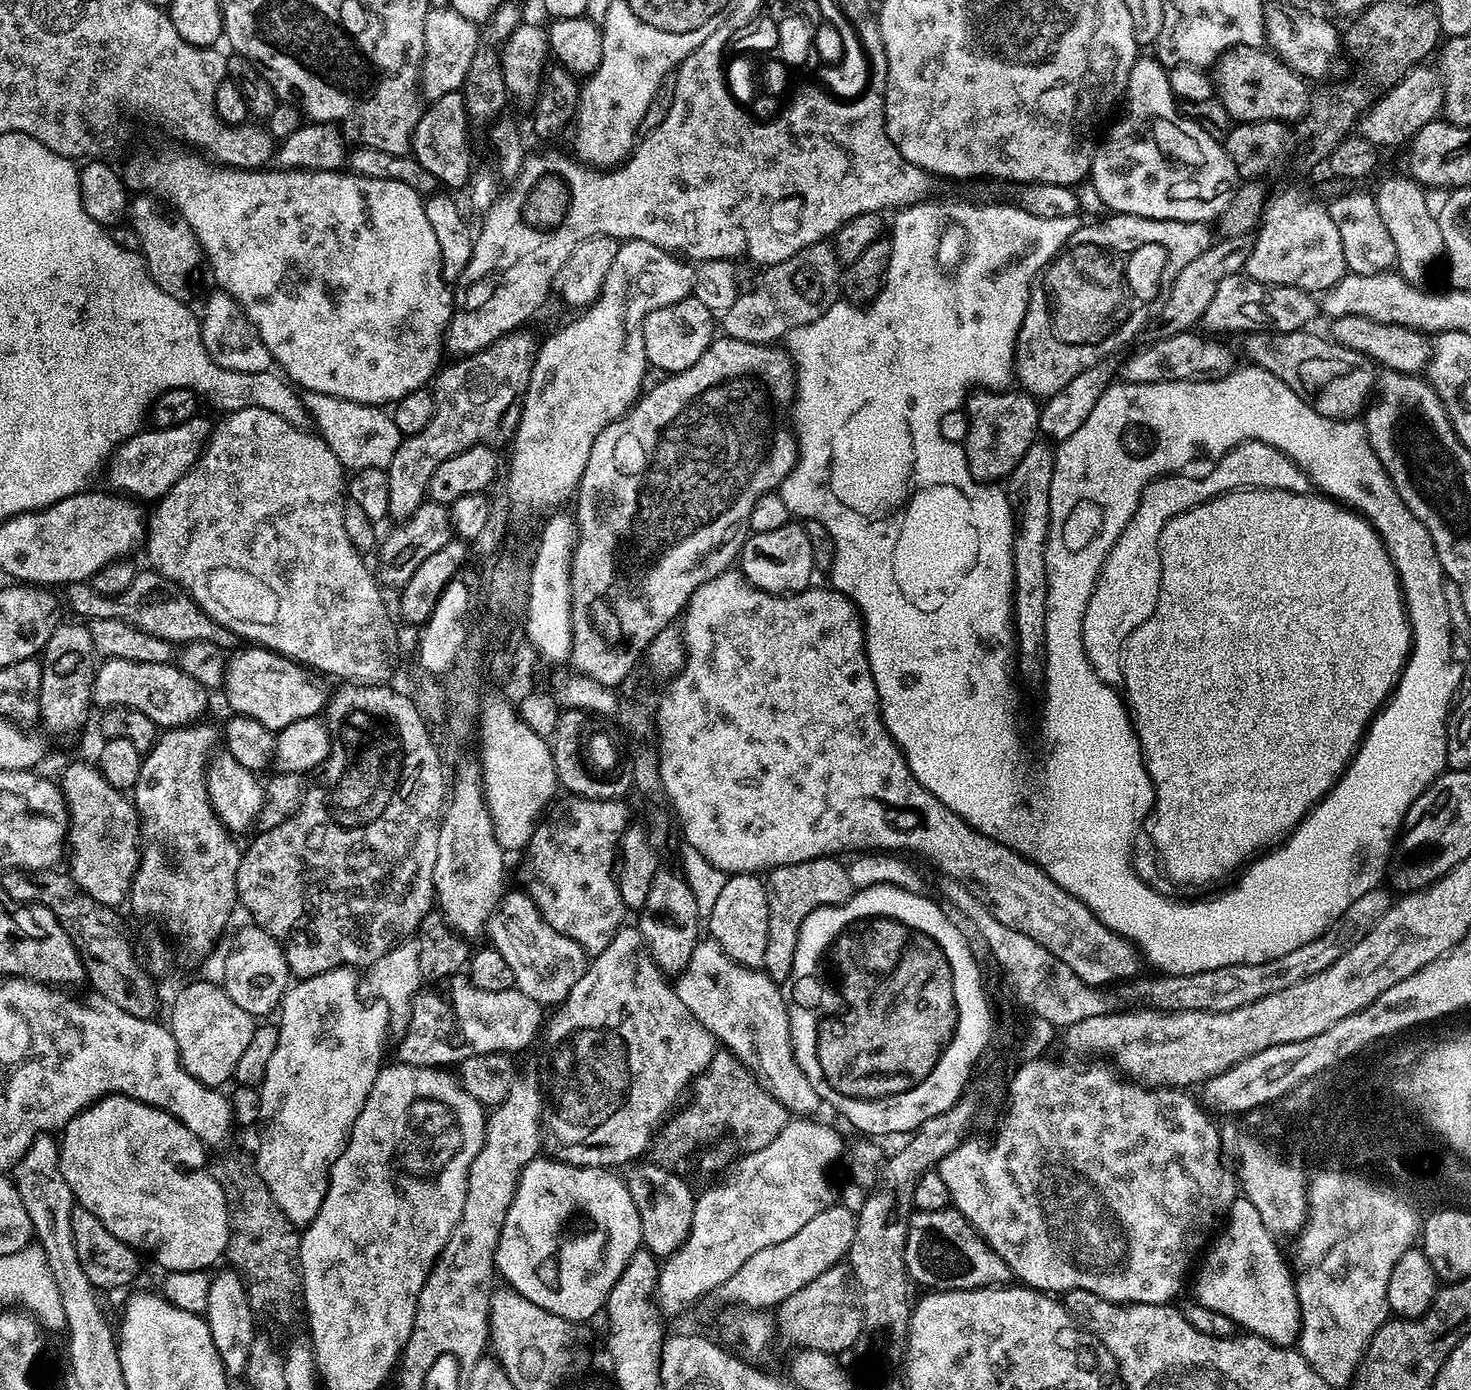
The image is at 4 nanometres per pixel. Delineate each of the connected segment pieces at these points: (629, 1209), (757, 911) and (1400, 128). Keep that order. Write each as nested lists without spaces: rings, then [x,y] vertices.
[[[537,1158],[529,1162],[522,1170],[520,1181],[514,1194],[514,1202],[510,1202],[510,1210],[506,1210],[506,1222],[502,1222],[502,1234],[496,1247],[496,1270],[503,1283],[522,1298],[534,1302],[534,1306],[542,1306],[542,1310],[550,1310],[550,1314],[558,1314],[558,1318],[566,1318],[573,1322],[588,1320],[591,1316],[601,1315],[607,1305],[610,1290],[614,1290],[614,1282],[622,1274],[624,1267],[630,1262],[635,1252],[641,1251],[642,1243],[638,1222],[638,1210],[634,1206],[634,1198],[630,1198],[630,1190],[623,1179],[616,1177],[617,1173],[602,1168],[579,1168],[577,1164],[562,1164],[555,1158]]]
[[[737,872],[729,875],[722,886],[722,894],[718,894],[718,902],[714,902],[714,910],[706,918],[706,928],[711,939],[734,962],[747,968],[763,969],[766,958],[766,934],[768,933],[768,889],[759,875],[751,872]]]
[[[1417,66],[1410,69],[1394,87],[1387,89],[1373,103],[1370,111],[1359,121],[1359,135],[1367,136],[1377,149],[1407,145],[1411,137],[1422,130],[1431,120],[1437,119],[1444,110],[1444,81],[1435,67]]]

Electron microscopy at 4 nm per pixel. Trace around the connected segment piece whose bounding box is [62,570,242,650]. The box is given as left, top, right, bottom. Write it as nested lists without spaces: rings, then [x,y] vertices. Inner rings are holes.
[[[151,570],[137,571],[135,578],[122,594],[107,596],[98,594],[91,582],[73,582],[63,589],[62,600],[73,612],[73,617],[85,621],[114,618],[142,630],[146,634],[154,634],[154,638],[162,638],[173,646],[185,646],[193,640],[213,643],[223,650],[236,650],[241,647],[241,637],[235,636],[228,628],[210,619],[197,604],[188,597],[188,593],[179,584],[172,583],[158,572]]]

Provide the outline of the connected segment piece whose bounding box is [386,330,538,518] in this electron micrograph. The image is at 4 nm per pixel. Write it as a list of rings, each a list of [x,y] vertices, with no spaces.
[[[517,330],[509,332],[501,340],[496,340],[474,354],[459,357],[452,362],[456,364],[450,365],[449,368],[444,366],[439,369],[434,380],[436,401],[434,402],[434,418],[430,418],[430,426],[426,426],[426,430],[418,434],[403,437],[393,461],[386,469],[390,482],[389,517],[407,518],[418,510],[418,506],[423,504],[427,497],[428,483],[434,470],[438,470],[438,466],[446,462],[446,458],[462,454],[462,450],[470,450],[479,444],[501,446],[500,444],[506,443],[507,440],[509,443],[513,439],[516,426],[520,423],[521,409],[517,407],[517,404],[528,388],[537,351],[538,340],[535,340],[528,330]]]

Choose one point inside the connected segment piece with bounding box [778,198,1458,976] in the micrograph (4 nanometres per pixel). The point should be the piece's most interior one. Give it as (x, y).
(917, 538)

